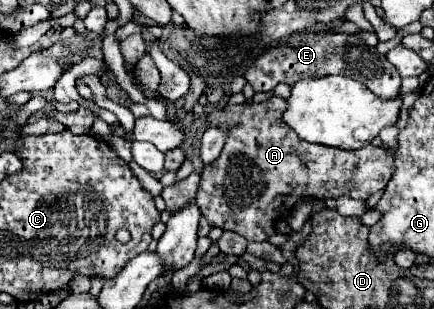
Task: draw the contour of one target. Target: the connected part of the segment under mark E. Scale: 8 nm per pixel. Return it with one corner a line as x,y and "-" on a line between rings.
315,23
315,27
307,27
305,31
297,33
291,41
281,43
277,47
269,47
263,55
255,59
255,63
247,69
245,79
255,91
273,91
279,83
293,85
299,79
319,79
327,75
327,65
347,65
345,69
337,71
341,75
349,75
361,83
365,83
375,95
381,99
393,99
399,95
401,89
401,75
397,69
381,55
375,47
369,47
359,35
337,33
333,23

